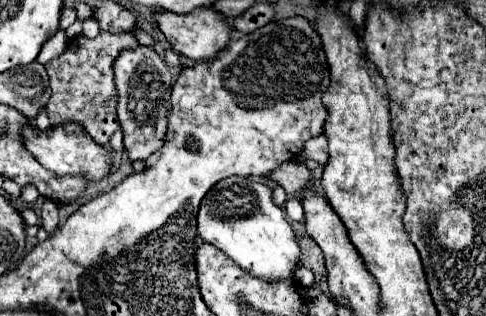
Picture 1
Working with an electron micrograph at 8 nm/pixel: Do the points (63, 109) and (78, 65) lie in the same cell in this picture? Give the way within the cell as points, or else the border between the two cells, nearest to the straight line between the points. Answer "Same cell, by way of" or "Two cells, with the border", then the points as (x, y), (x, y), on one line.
Same cell, by way of (68, 113)

